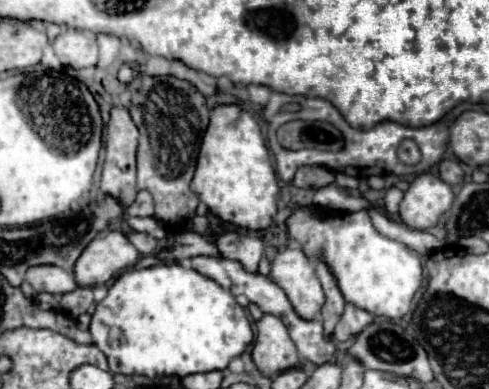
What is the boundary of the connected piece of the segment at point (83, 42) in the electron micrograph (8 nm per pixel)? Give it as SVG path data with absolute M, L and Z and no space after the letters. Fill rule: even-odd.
M68 29L66 33L58 35L52 43L54 53L64 65L70 65L74 69L92 67L98 61L98 43L96 35L90 31L78 31Z

